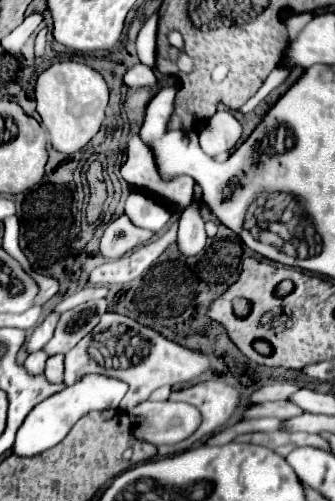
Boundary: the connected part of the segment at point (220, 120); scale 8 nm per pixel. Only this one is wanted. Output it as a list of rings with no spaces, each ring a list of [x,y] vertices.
[[[216,112],[208,120],[208,128],[198,136],[200,148],[208,156],[226,154],[236,146],[236,142],[240,142],[240,132],[242,126],[240,122],[236,122],[236,118],[230,112]]]

